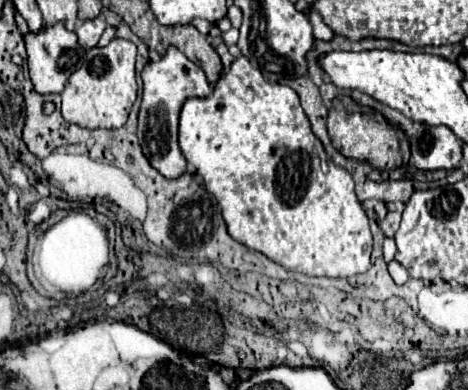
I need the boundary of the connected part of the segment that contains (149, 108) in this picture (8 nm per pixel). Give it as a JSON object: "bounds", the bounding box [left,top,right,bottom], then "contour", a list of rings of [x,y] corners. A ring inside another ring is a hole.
{"bounds":[138,46,212,178],"contour":[[[168,46],[164,54],[156,54],[148,60],[142,70],[142,106],[138,114],[138,140],[148,162],[166,178],[178,178],[186,172],[186,158],[178,148],[178,114],[186,98],[208,96],[212,92],[210,82],[202,68],[198,68],[186,54],[178,48]]]}

